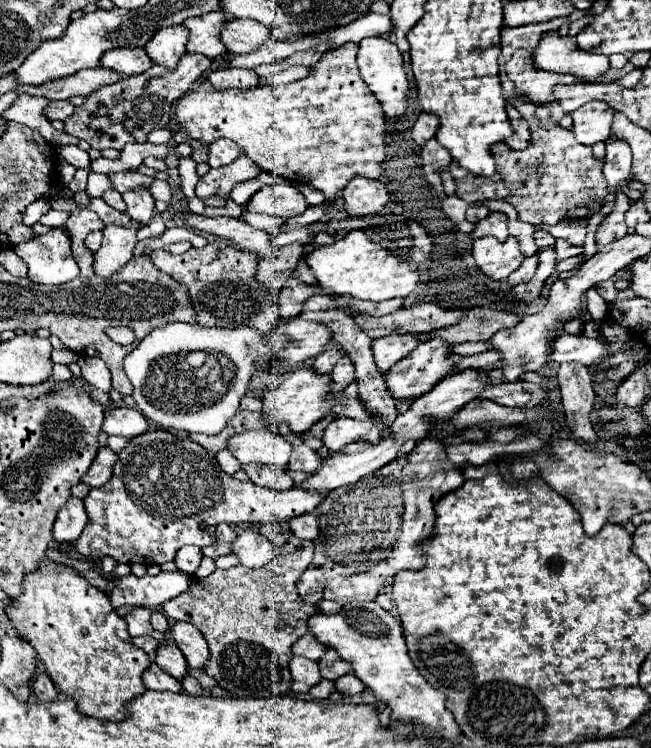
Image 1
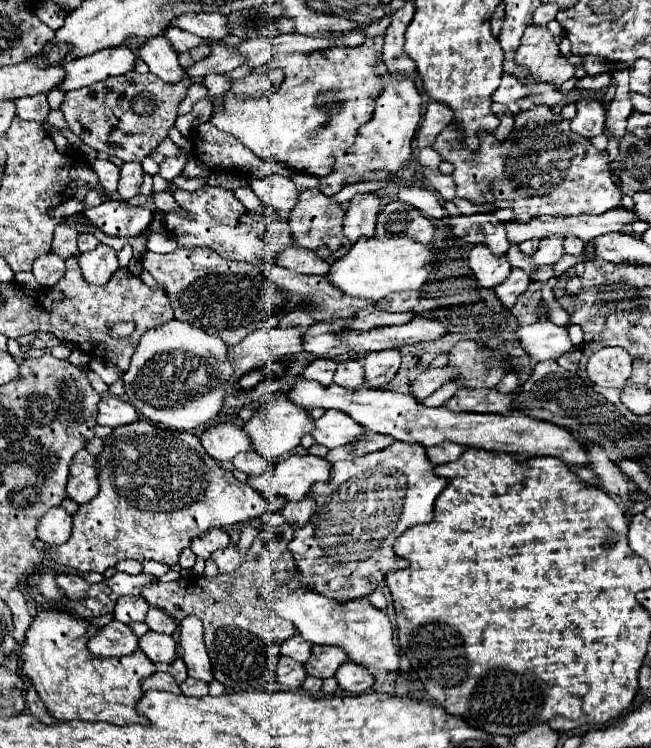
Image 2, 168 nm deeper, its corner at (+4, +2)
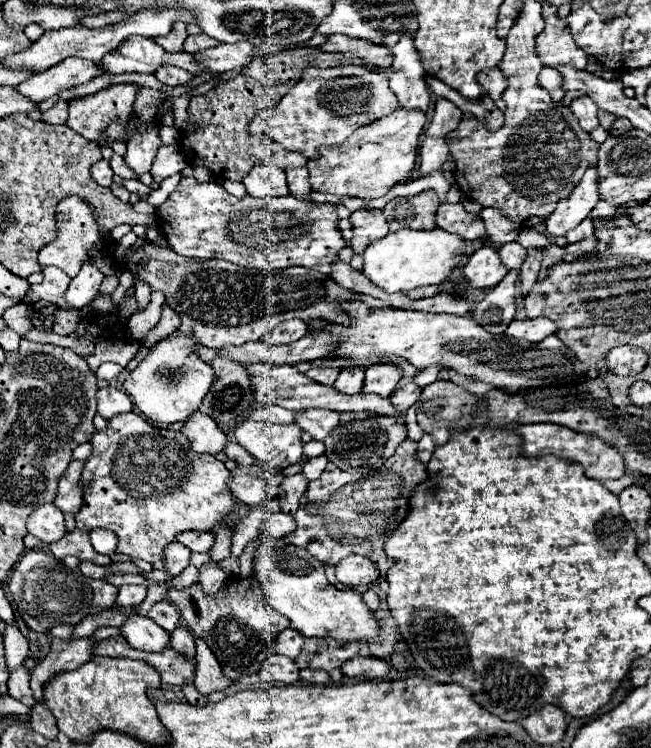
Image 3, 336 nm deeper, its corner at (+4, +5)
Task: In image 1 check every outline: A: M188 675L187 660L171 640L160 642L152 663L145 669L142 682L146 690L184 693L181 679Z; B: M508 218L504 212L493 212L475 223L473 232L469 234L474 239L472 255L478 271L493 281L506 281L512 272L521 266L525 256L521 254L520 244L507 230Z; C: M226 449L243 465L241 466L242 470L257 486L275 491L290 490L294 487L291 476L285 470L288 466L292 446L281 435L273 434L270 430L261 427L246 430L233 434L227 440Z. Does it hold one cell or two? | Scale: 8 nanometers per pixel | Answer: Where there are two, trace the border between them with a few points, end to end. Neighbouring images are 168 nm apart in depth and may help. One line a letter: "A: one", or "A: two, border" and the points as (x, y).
A: two, border (153, 661), (170, 675), (180, 680)
B: two, border (509, 236), (503, 241), (488, 235), (474, 240)
C: two, border (242, 464), (250, 462), (268, 463), (271, 466), (284, 470)

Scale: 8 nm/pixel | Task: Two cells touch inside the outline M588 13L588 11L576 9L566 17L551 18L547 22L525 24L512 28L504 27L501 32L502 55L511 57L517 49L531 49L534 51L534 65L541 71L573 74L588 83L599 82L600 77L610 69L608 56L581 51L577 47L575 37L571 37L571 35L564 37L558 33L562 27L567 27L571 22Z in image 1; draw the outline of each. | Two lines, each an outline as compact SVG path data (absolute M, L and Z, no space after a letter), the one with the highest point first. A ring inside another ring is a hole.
M576 9L566 17L551 18L547 22L525 24L512 28L504 27L501 32L502 55L511 57L517 49L534 51L543 35L559 32L562 27L567 27L571 22L588 13L588 11Z
M558 32L541 37L534 50L533 61L541 71L573 74L588 83L599 82L610 69L608 56L581 51L575 37L564 37Z

